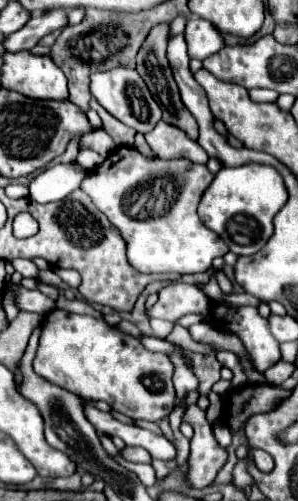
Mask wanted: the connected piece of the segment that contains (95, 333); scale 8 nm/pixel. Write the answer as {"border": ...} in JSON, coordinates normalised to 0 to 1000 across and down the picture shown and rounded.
{"border":[[[195,615],[161,627],[161,641],[151,643],[151,655],[141,655],[128,703],[114,715],[114,743],[168,758],[174,766],[248,782],[282,798],[349,798],[369,806],[376,818],[396,818],[443,838],[477,834],[530,842],[557,834],[591,810],[591,786],[577,770],[584,731],[564,711],[490,699],[450,671],[416,667],[409,659],[362,651],[342,635],[315,635],[295,627],[228,627]]]}

